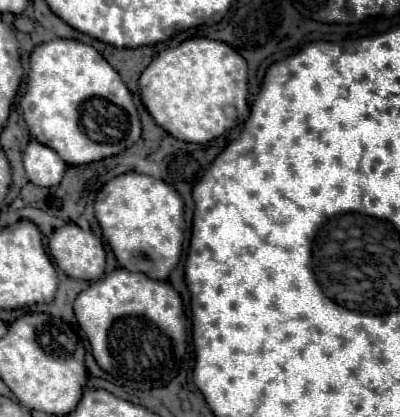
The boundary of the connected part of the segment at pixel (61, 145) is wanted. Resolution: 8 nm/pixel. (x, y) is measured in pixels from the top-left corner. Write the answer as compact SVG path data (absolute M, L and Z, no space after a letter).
M54 39L32 51L28 87L20 107L30 135L60 153L68 165L88 165L118 155L142 133L132 95L118 71L92 45L74 39Z

